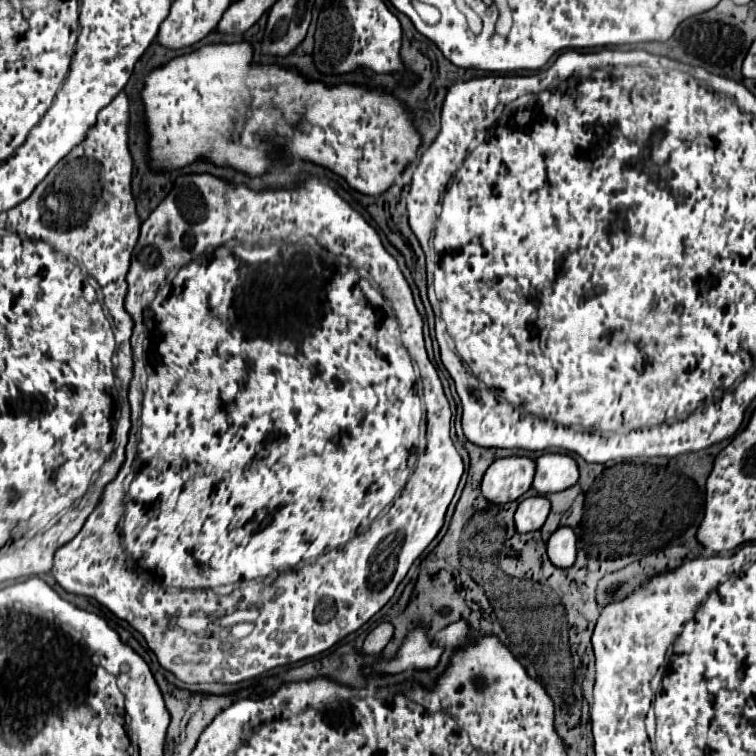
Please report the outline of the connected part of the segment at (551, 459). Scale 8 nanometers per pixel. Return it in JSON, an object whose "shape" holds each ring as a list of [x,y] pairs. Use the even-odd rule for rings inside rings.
{"shape":[[[543,454],[537,458],[537,472],[533,480],[533,488],[539,494],[553,494],[571,488],[579,480],[577,462],[567,454]]]}

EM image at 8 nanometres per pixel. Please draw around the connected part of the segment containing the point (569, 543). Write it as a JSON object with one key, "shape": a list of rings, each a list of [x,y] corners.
{"shape":[[[559,526],[551,538],[547,540],[547,554],[549,560],[559,566],[559,568],[569,568],[573,566],[575,560],[575,532],[569,526]]]}

